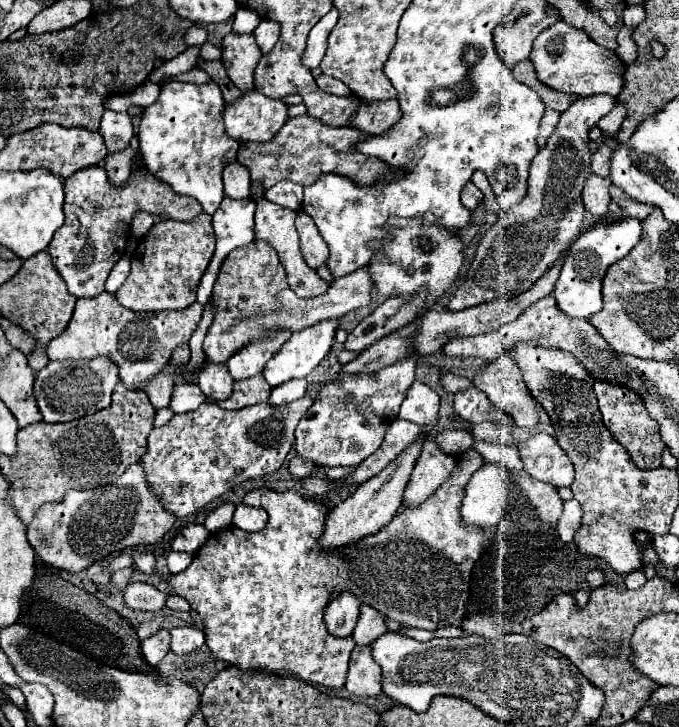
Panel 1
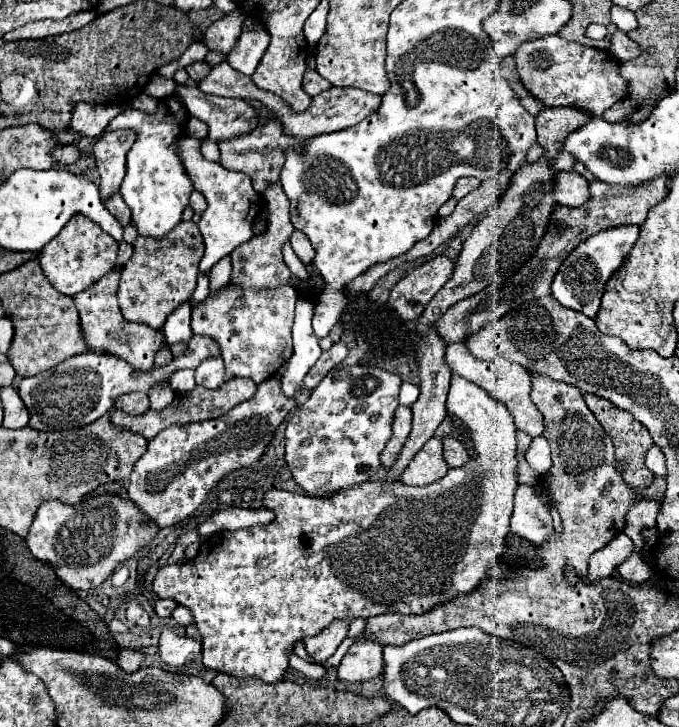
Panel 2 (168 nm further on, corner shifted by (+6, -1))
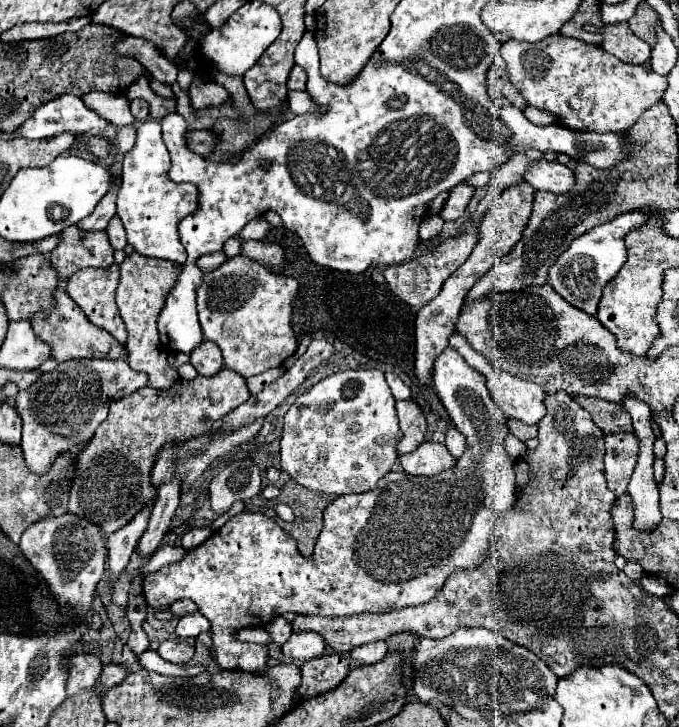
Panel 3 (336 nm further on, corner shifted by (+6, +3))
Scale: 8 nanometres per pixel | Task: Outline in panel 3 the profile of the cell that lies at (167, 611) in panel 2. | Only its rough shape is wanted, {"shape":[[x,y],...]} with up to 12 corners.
{"shape":[[190,599],[174,601],[168,609],[172,615],[182,617],[196,611]]}

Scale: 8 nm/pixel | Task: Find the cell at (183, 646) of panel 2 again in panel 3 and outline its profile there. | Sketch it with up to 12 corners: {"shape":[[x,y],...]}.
{"shape":[[166,639],[158,653],[170,663],[188,663],[194,647],[186,641]]}

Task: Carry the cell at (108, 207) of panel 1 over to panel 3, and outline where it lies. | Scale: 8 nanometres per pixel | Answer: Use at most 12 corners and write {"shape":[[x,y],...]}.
{"shape":[[72,225],[50,253],[66,283],[78,269],[112,265],[104,231]]}

